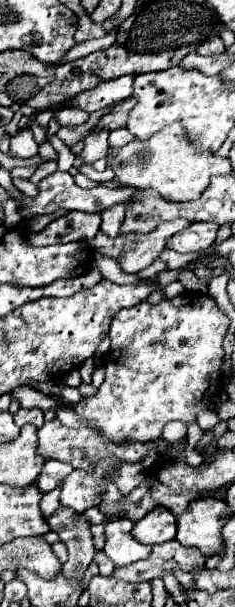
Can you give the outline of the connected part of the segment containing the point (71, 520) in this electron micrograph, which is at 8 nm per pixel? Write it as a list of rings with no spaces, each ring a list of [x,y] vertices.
[[[58,507],[56,513],[48,519],[48,525],[68,549],[68,561],[62,565],[62,571],[68,577],[78,579],[82,587],[82,575],[86,567],[92,563],[92,557],[96,553],[92,545],[88,519],[84,515],[76,515],[74,511],[68,511],[68,507]]]

